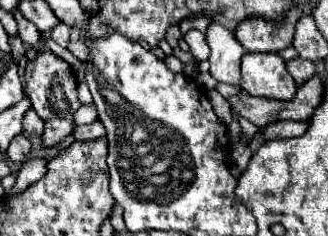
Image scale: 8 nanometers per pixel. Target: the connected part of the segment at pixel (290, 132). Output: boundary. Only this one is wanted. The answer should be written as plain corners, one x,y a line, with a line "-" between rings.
280,120
268,124
264,130
260,130
264,140
276,140
276,138
294,138
302,136
306,130
306,122
292,122
292,120

